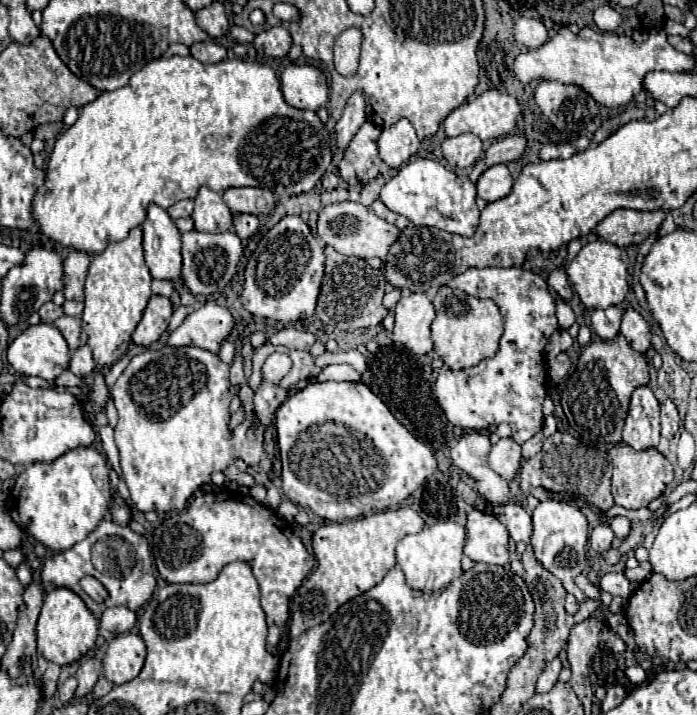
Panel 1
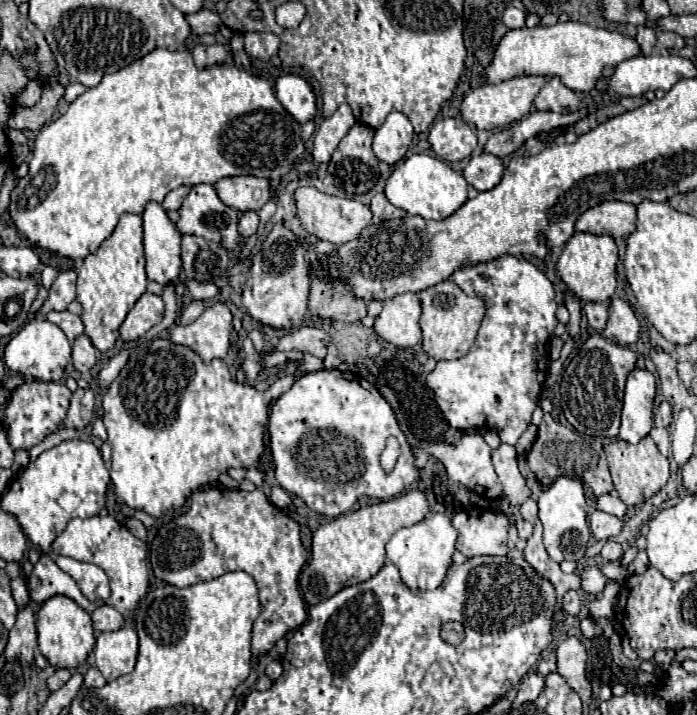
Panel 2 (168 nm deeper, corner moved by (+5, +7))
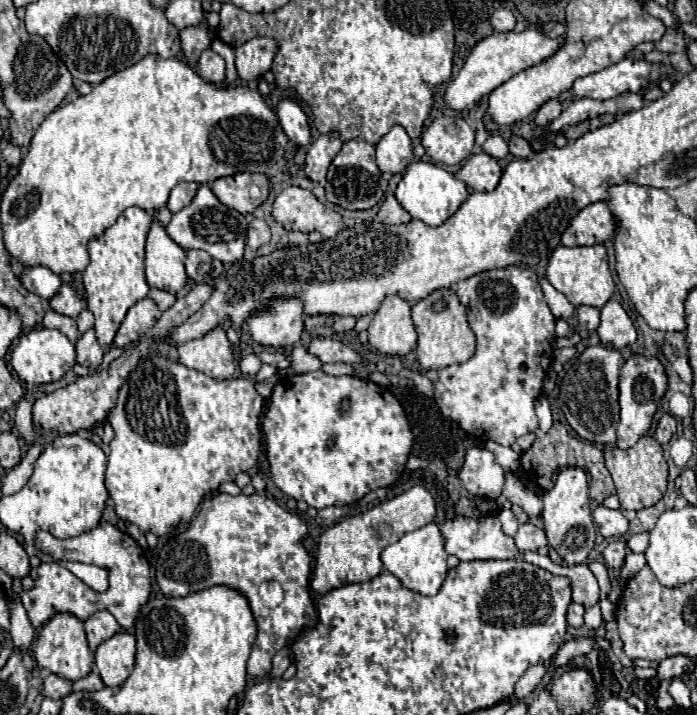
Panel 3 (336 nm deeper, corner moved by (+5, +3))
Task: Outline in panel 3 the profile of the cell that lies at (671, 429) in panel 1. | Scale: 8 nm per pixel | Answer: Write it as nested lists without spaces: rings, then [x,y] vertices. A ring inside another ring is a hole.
[[[664,414],[658,422],[658,428],[652,436],[642,436],[632,448],[620,450],[620,448],[606,448],[604,458],[606,458],[606,468],[612,474],[612,480],[616,484],[616,492],[620,498],[620,506],[624,510],[642,510],[648,506],[654,506],[666,492],[666,480],[668,480],[668,464],[662,454],[662,446],[670,442],[670,438],[676,434],[676,420],[670,414]]]

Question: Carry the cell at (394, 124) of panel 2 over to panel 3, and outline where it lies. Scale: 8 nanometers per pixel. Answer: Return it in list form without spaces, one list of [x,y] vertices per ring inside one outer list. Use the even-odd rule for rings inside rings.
[[[394,126],[376,144],[376,164],[382,172],[400,174],[412,162],[412,142],[404,128]]]

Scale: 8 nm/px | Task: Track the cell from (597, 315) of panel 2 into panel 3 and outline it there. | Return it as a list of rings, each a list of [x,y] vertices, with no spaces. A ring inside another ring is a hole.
[[[578,306],[576,312],[578,312],[578,322],[580,322],[582,328],[586,328],[586,330],[596,330],[598,328],[600,312],[596,308],[592,308],[592,306]]]

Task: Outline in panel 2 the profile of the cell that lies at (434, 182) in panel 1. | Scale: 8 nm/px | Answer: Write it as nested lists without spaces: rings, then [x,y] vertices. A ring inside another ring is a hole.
[[[412,154],[396,164],[394,172],[386,180],[384,194],[396,206],[408,214],[418,214],[424,220],[444,220],[452,216],[468,200],[468,182],[462,174],[454,172],[440,158],[430,154]]]

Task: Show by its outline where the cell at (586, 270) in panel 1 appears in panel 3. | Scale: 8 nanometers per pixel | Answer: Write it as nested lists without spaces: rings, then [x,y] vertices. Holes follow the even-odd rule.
[[[594,244],[594,246],[558,246],[552,254],[550,254],[550,262],[546,268],[546,278],[548,282],[562,292],[568,302],[572,306],[594,306],[594,308],[602,308],[614,294],[616,284],[612,280],[610,268],[608,268],[608,258],[606,258],[606,248],[602,244]]]

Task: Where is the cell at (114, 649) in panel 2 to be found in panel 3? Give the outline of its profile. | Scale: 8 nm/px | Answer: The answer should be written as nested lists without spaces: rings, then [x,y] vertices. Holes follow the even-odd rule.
[[[118,632],[110,640],[102,642],[96,650],[96,668],[106,686],[114,688],[128,680],[134,670],[136,638],[128,632]]]

